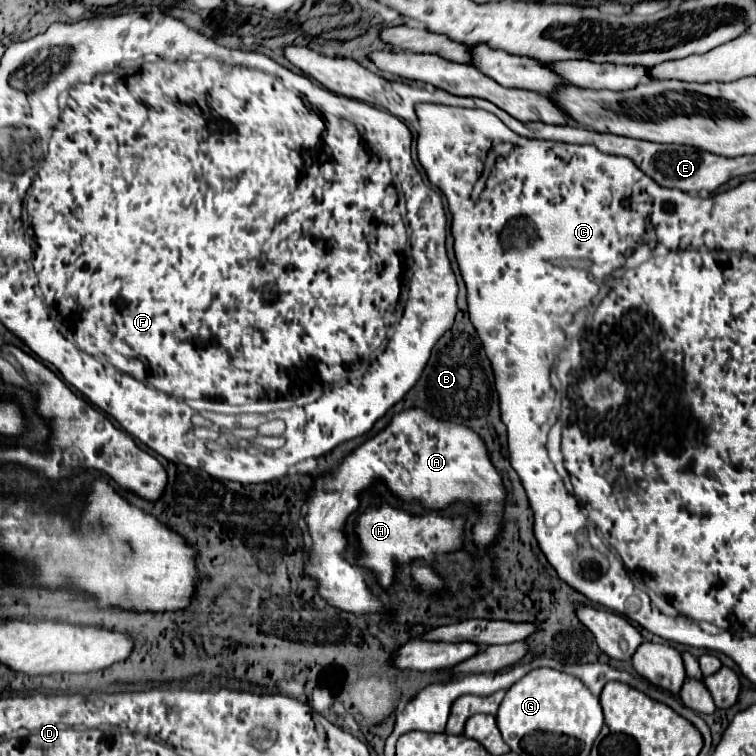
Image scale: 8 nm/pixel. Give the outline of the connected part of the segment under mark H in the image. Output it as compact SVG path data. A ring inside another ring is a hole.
M380 503L376 507L368 507L358 517L356 533L360 537L362 559L360 565L374 569L380 575L382 587L388 587L394 577L394 563L404 563L410 559L430 557L434 553L446 553L460 547L464 519L448 519L444 515L424 515L412 517L406 511L392 507L388 503Z

